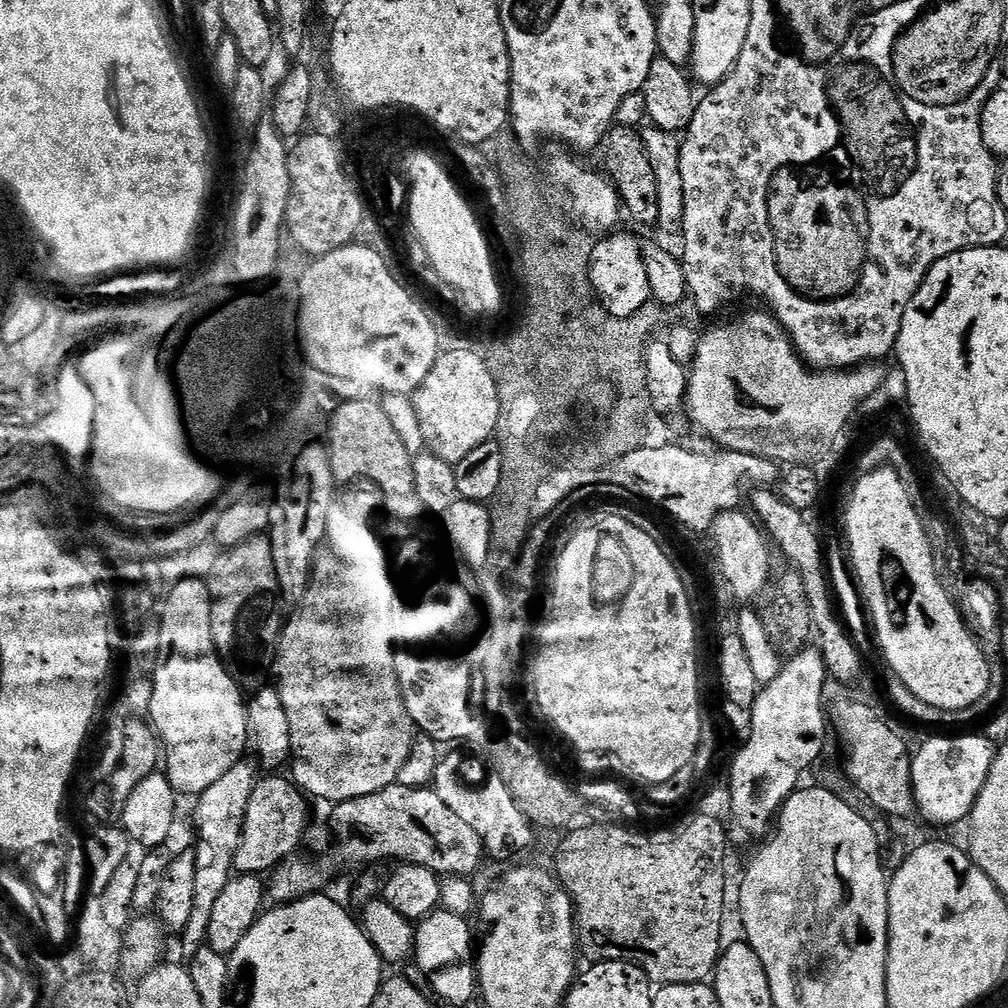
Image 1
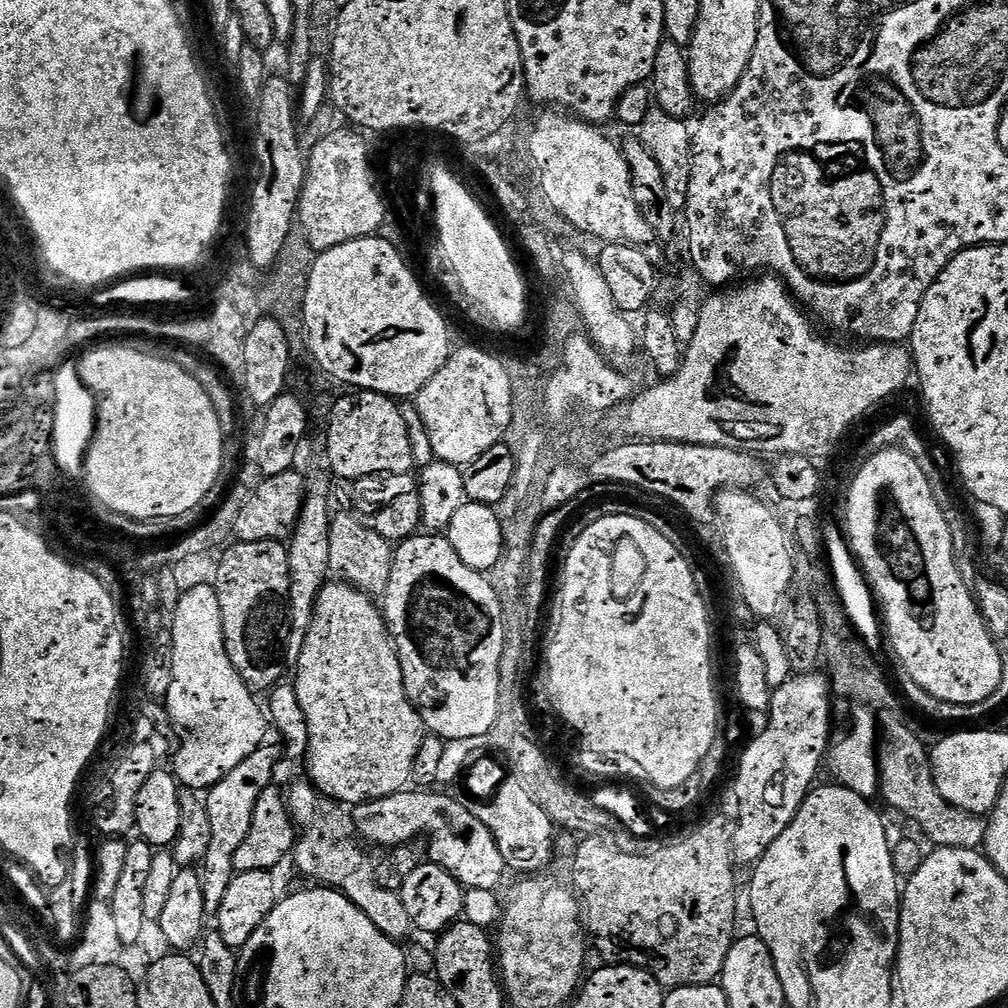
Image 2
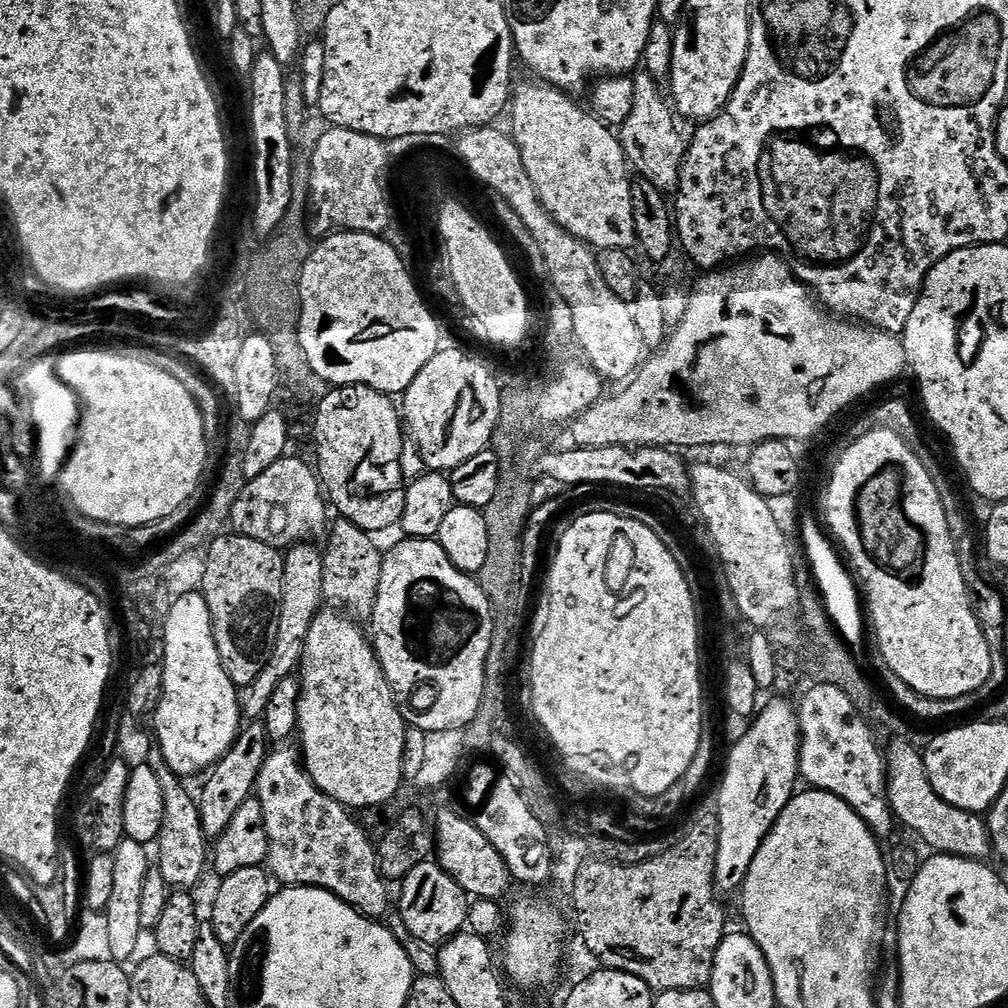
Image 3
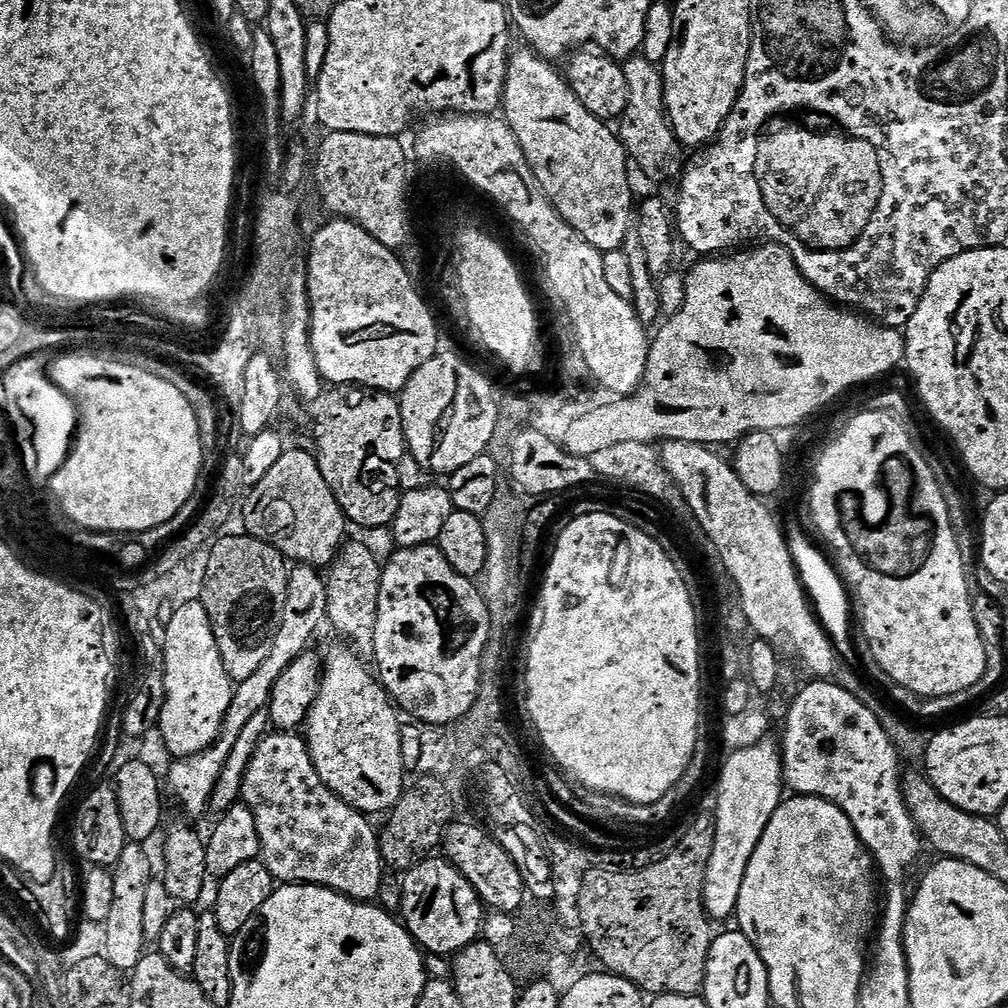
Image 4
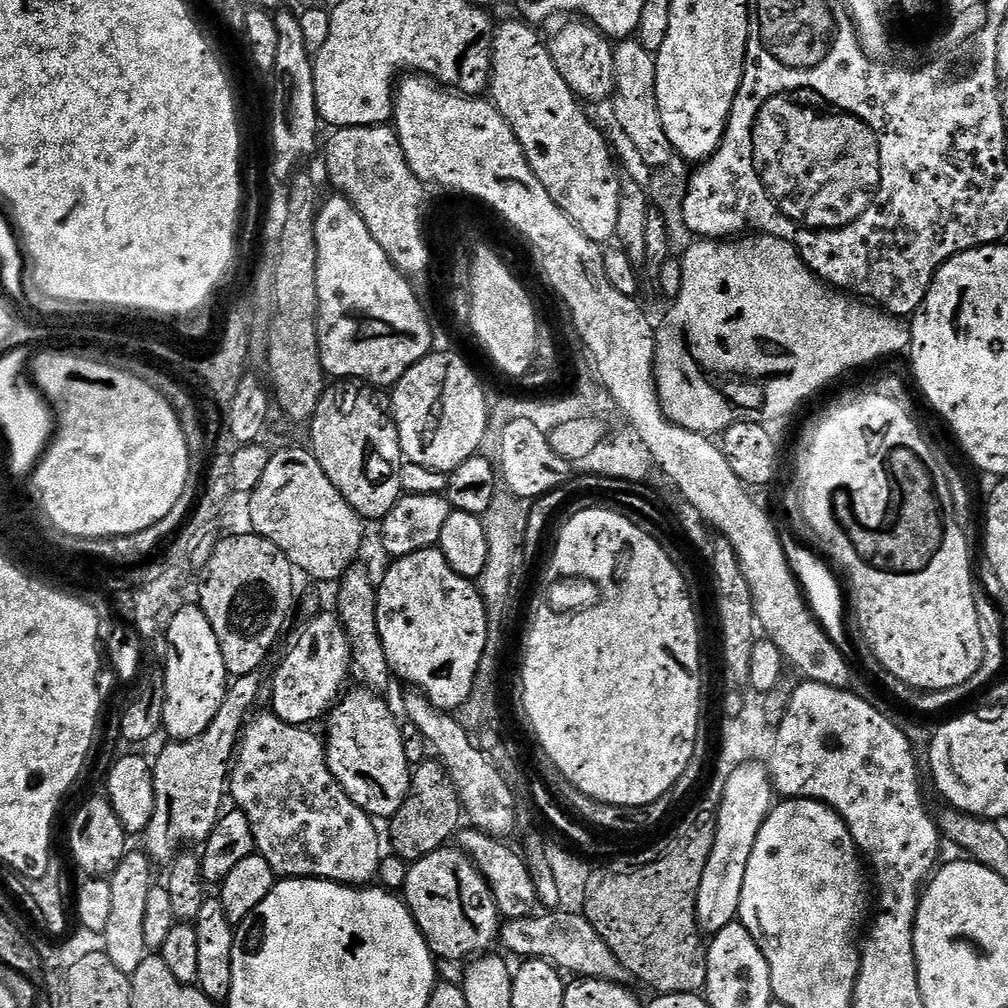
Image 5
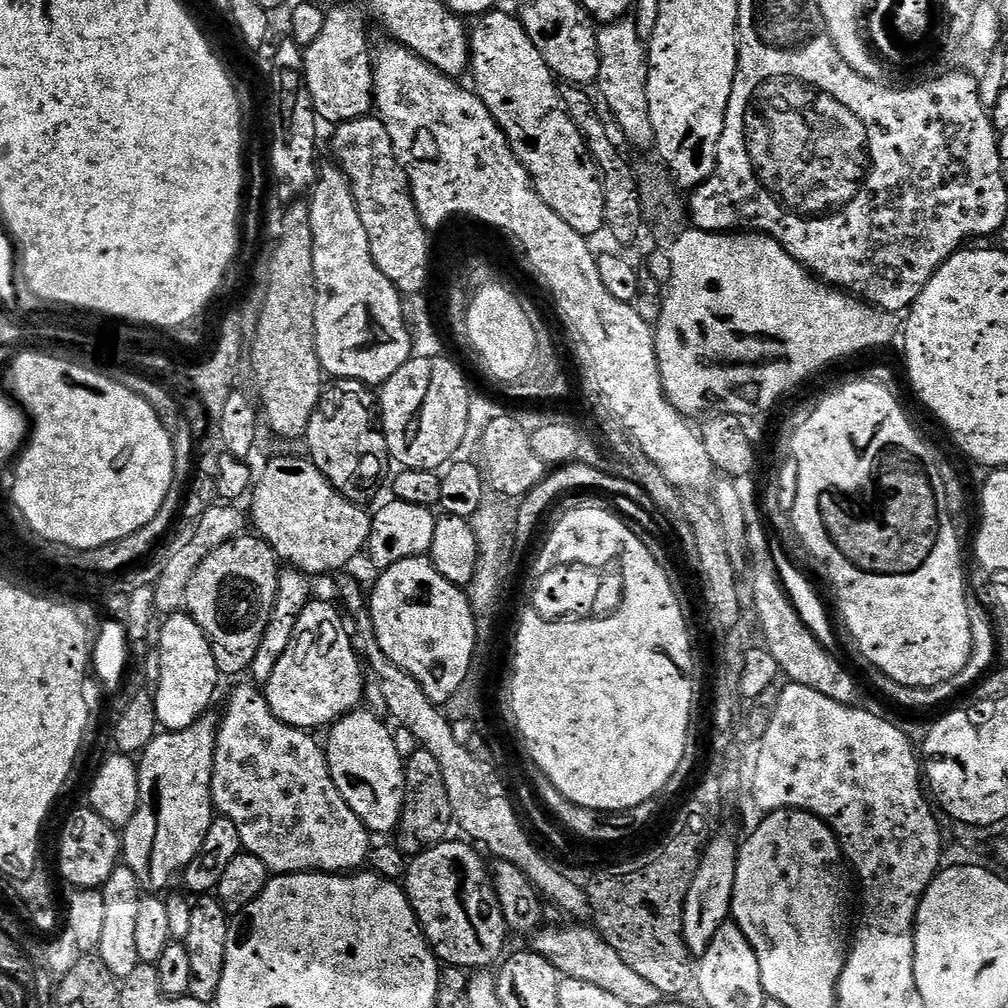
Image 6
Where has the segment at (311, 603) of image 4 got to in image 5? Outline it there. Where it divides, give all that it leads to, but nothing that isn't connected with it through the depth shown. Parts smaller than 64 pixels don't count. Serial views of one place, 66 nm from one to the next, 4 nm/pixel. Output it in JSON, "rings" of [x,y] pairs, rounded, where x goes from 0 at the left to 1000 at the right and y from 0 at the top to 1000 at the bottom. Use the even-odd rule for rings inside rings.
{"rings":[[[257,666],[233,672],[226,684],[226,693],[210,719],[191,734],[171,734],[154,753],[151,772],[155,781],[155,803],[147,821],[141,826],[141,833],[147,836],[145,845],[152,854],[175,853],[181,843],[188,840],[186,837],[201,838],[214,821],[214,814],[220,809],[218,797],[224,794],[228,759],[240,726],[238,713],[245,708],[246,698],[252,697],[258,687],[258,672]]]}

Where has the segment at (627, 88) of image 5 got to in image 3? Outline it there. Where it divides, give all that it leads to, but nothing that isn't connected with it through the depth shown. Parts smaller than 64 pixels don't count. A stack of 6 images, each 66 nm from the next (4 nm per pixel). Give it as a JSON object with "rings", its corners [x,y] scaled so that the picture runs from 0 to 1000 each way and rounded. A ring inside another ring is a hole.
{"rings":[[[640,69],[629,76],[630,101],[623,119],[615,126],[613,138],[624,162],[635,167],[639,179],[648,186],[661,190],[674,184],[675,167],[682,151],[682,138],[671,129],[669,111],[659,97],[650,79]]]}

